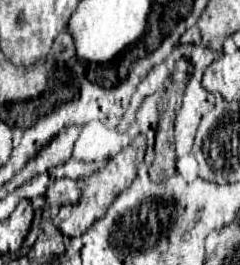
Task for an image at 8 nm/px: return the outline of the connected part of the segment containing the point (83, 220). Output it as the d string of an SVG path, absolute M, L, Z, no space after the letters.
M132 141L128 147L124 147L116 157L112 157L108 161L108 165L102 169L102 171L96 171L92 173L90 177L86 179L78 179L78 187L82 189L82 197L78 203L74 205L62 206L57 215L58 217L58 229L62 231L62 235L68 235L68 237L80 237L94 221L98 221L100 217L104 217L108 205L116 199L116 195L120 191L124 191L132 179L136 177L136 171L138 171L138 165L144 161L144 151L146 151L146 141Z

